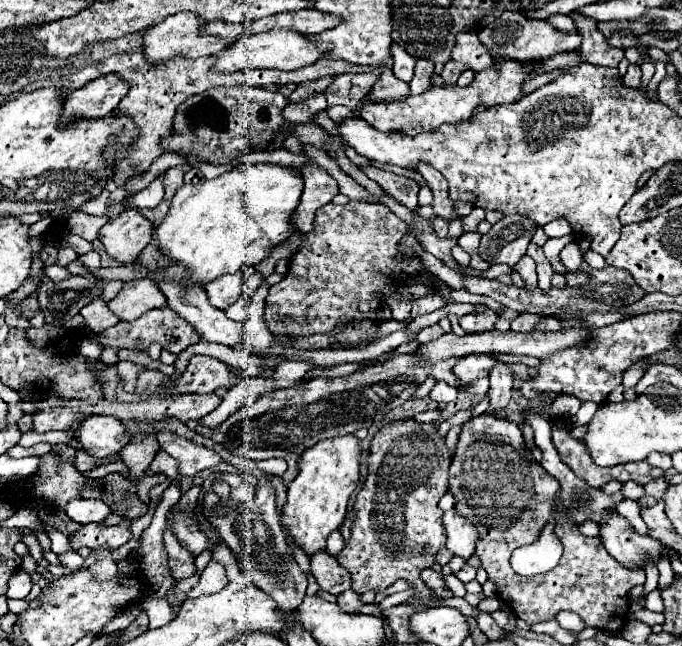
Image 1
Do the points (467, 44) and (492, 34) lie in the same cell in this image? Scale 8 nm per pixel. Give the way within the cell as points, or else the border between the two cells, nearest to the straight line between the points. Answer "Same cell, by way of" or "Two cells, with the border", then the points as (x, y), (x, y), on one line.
Two cells, with the border (476, 32), (477, 39), (488, 49), (489, 55), (492, 55), (493, 66)

